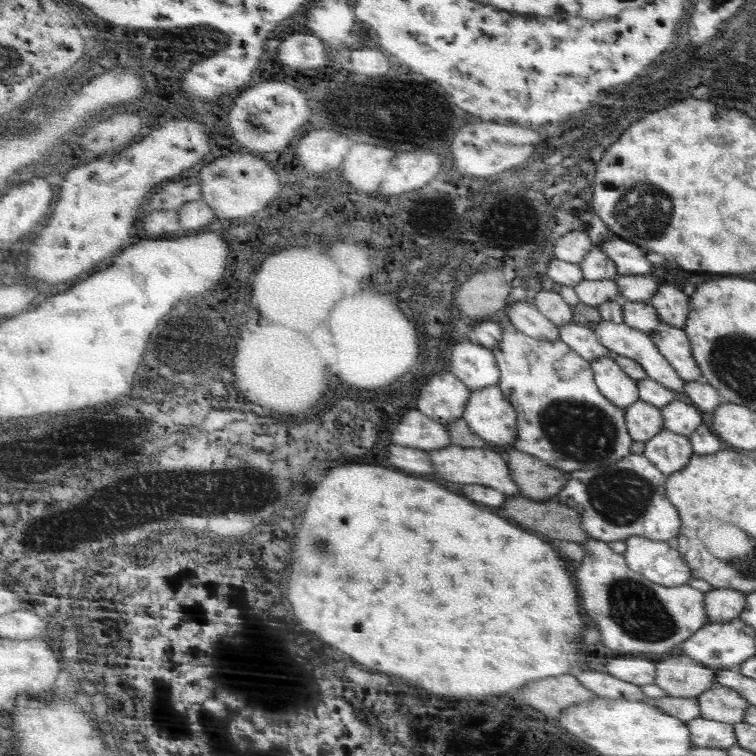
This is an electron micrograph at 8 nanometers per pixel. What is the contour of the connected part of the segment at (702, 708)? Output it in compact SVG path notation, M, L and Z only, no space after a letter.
M711 686L701 696L697 696L699 704L699 718L715 720L723 724L739 724L743 722L745 708L749 706L735 690L727 690L721 686Z

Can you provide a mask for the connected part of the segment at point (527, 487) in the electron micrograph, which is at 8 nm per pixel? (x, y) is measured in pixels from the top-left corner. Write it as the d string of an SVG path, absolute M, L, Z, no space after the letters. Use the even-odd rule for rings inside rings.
M511 450L507 454L513 480L521 488L521 496L527 496L535 502L549 500L561 492L567 482L567 474L557 468L551 468L541 458L529 456L525 452Z

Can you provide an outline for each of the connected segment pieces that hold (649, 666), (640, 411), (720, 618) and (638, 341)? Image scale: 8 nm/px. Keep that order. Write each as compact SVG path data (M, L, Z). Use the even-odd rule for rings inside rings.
M611 658L605 664L605 674L611 674L623 682L643 686L655 682L655 662L641 658Z
M639 400L623 410L623 420L625 420L625 428L633 442L647 442L657 432L663 430L659 410Z
M713 588L703 592L703 612L707 624L725 624L737 620L745 606L745 596L729 588Z
M607 320L597 322L593 332L595 332L599 344L609 350L609 354L625 356L625 358L639 362L639 366L643 368L643 372L649 380L661 384L663 388L671 390L673 394L683 392L681 390L683 382L675 376L673 368L661 356L661 352L651 344L647 334L643 334L623 322L615 324L615 322L607 322Z

